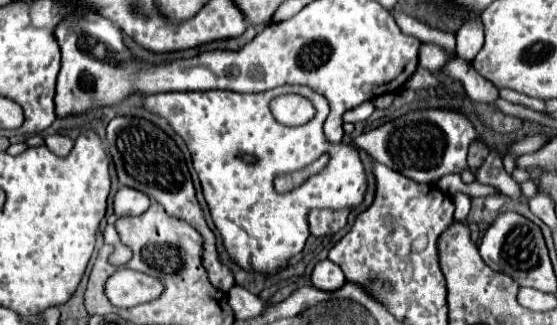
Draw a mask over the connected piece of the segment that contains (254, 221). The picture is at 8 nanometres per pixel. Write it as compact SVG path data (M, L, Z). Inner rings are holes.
M284 85L266 93L170 91L144 97L142 107L148 113L164 117L174 133L184 139L224 249L230 259L246 271L256 271L260 275L278 275L284 271L290 265L290 259L304 249L310 235L306 223L306 213L310 209L352 211L364 201L368 181L360 153L354 145L330 143L326 139L322 123L330 107L324 95L310 87ZM282 93L300 93L308 97L316 107L314 119L300 127L284 127L272 119L268 103ZM240 153L248 153L256 161L242 161L238 157ZM320 153L328 153L330 161L320 173L312 175L310 181L304 181L288 193L278 193L274 189L272 179L278 173L302 169L318 159Z

